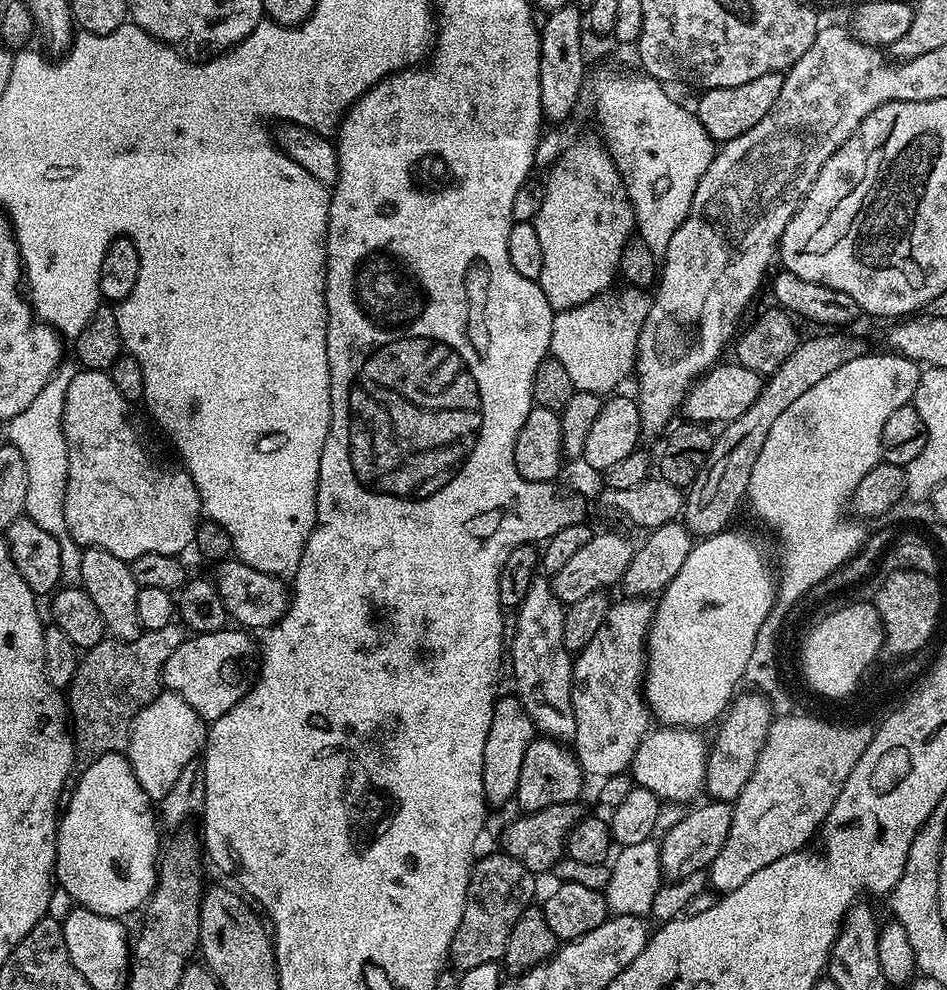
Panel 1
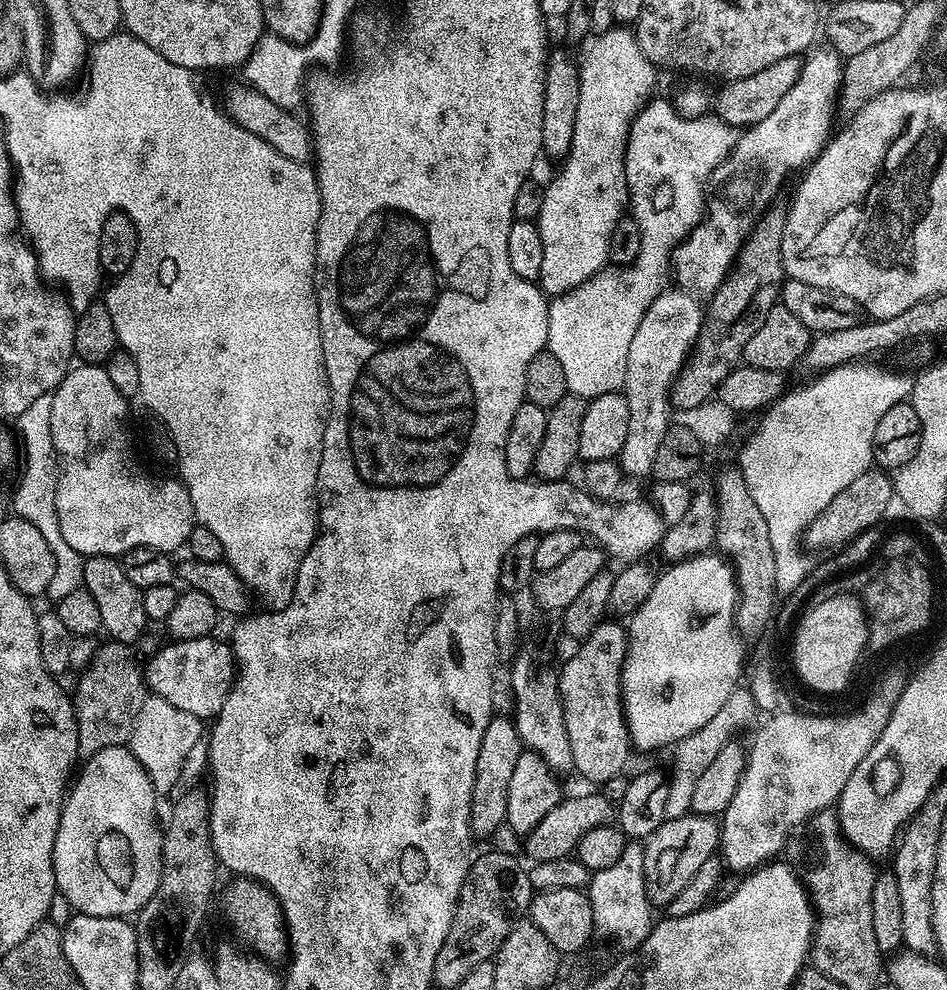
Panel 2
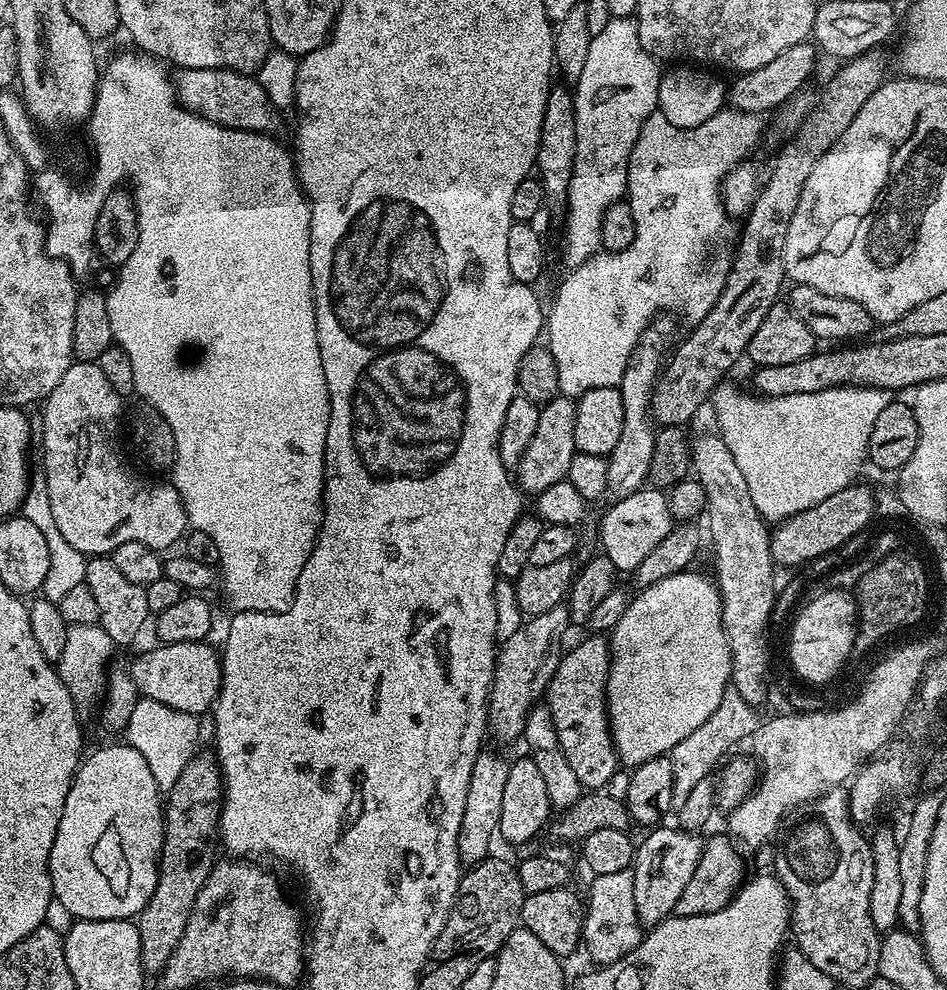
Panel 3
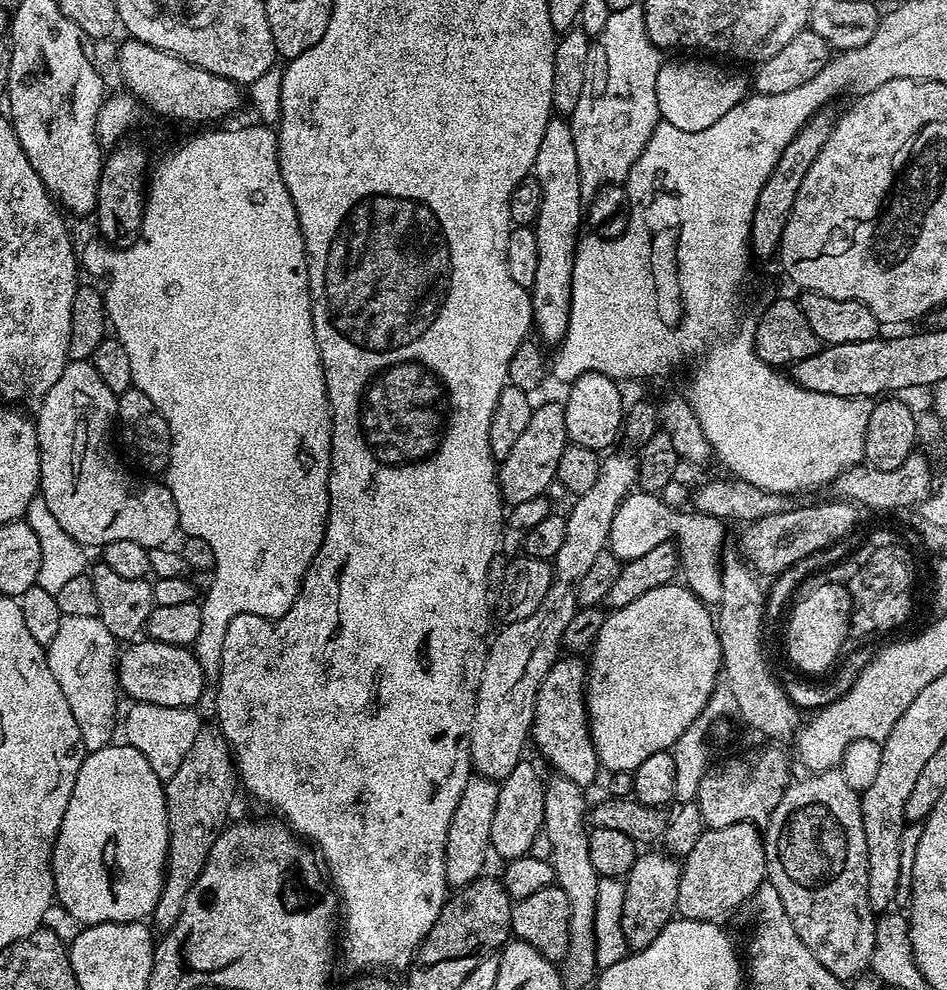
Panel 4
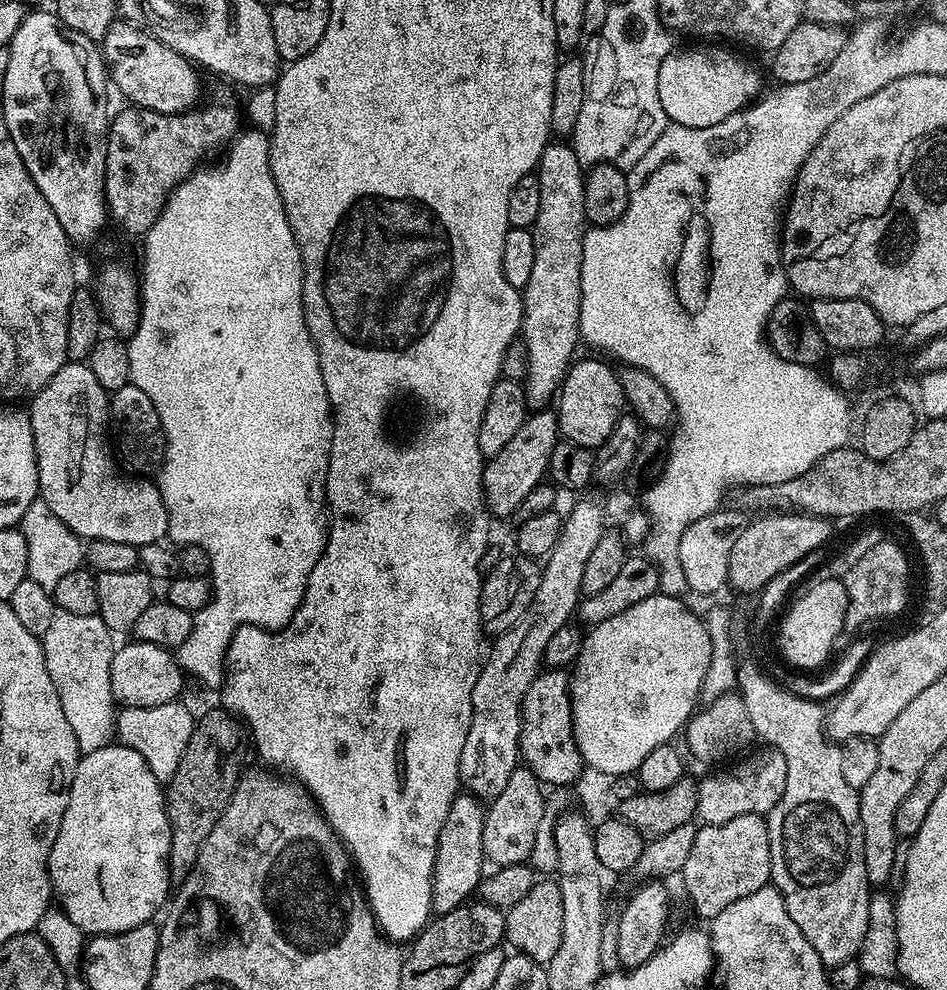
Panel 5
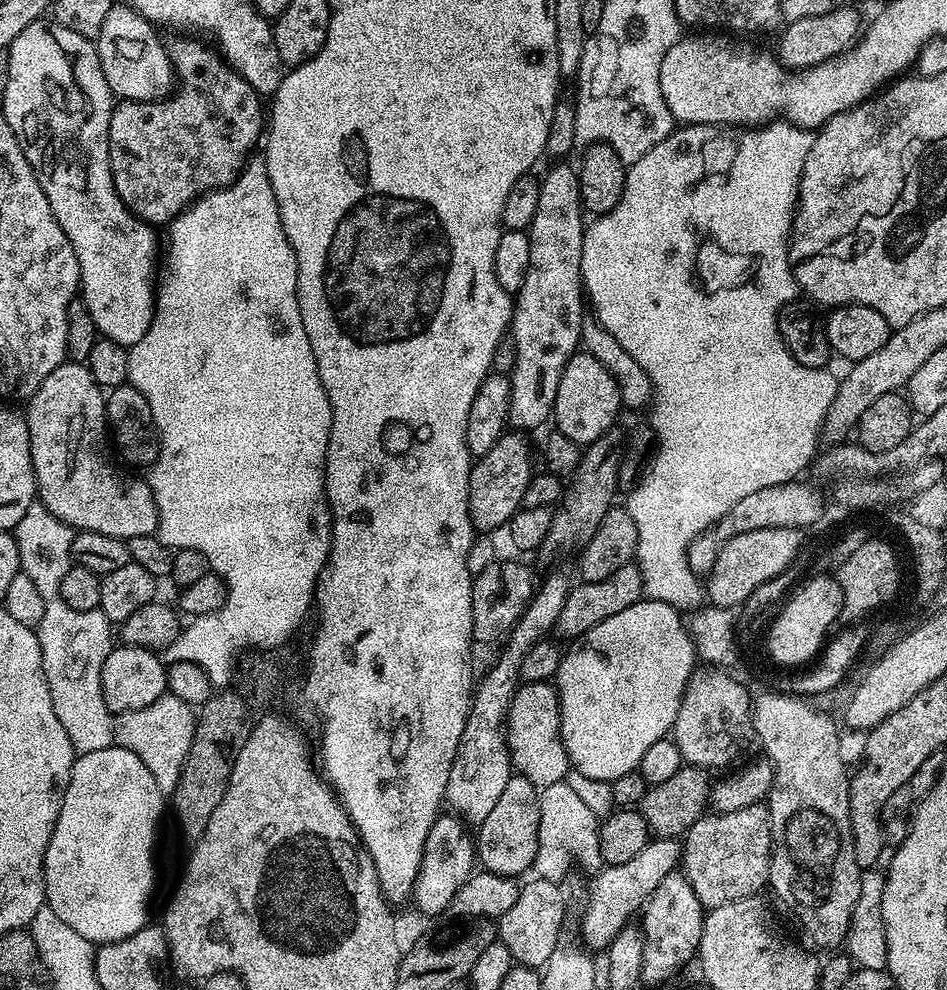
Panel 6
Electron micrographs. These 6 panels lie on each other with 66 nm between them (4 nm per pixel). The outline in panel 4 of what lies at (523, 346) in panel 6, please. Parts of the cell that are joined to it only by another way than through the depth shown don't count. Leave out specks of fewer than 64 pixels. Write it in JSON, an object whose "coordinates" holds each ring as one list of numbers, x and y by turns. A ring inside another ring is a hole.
{"coordinates":[[553,118,546,122,546,131,538,145,538,158,534,158,531,175,542,186,542,210,538,210,534,225,538,238,538,270,530,289,532,323,535,335,540,335,539,339,545,345,556,346,564,339,570,322,574,258,576,245,582,239,582,221,586,216,586,198,582,194,578,170,578,150,574,150,572,125,567,119]]}

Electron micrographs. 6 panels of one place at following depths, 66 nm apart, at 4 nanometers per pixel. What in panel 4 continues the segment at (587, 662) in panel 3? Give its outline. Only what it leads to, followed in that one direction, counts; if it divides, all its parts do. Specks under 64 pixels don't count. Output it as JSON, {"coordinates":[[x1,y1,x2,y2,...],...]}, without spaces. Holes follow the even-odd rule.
{"coordinates":[[568,654,556,659,554,666,550,666,550,674,542,678,542,686,538,686,538,698,534,702,534,718,530,737,531,743,533,745,536,743,541,758,552,767,551,771,570,778,570,782,574,782,582,789,587,789,588,784,594,783,596,775,602,772,602,765,588,729,588,703,584,700,585,687,586,664,579,655]]}

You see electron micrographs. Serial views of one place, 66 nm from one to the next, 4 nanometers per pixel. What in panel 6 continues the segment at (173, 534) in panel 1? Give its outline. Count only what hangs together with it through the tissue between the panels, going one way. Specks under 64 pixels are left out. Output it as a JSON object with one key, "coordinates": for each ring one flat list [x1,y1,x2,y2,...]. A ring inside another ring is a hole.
{"coordinates":[[65,362,58,365,44,379,42,386,38,386,38,390,26,404,30,458,36,475,39,503,45,504,50,514,69,524,73,530,110,534,110,538,127,542,130,538,155,533,158,526,158,510,152,488,146,482,141,483,140,492,124,492,123,486,120,485,120,476,108,457,110,440,106,435,105,399,100,384,94,382,90,370,83,363]]}

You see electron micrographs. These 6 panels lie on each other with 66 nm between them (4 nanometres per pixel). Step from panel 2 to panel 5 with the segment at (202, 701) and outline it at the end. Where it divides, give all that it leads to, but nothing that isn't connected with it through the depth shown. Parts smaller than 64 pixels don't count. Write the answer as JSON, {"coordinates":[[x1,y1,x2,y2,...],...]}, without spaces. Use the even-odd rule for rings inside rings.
{"coordinates":[[141,640,124,644,115,649,110,662,110,690,117,705,125,708,162,706,181,699,186,673,175,655,167,648,159,648]]}

